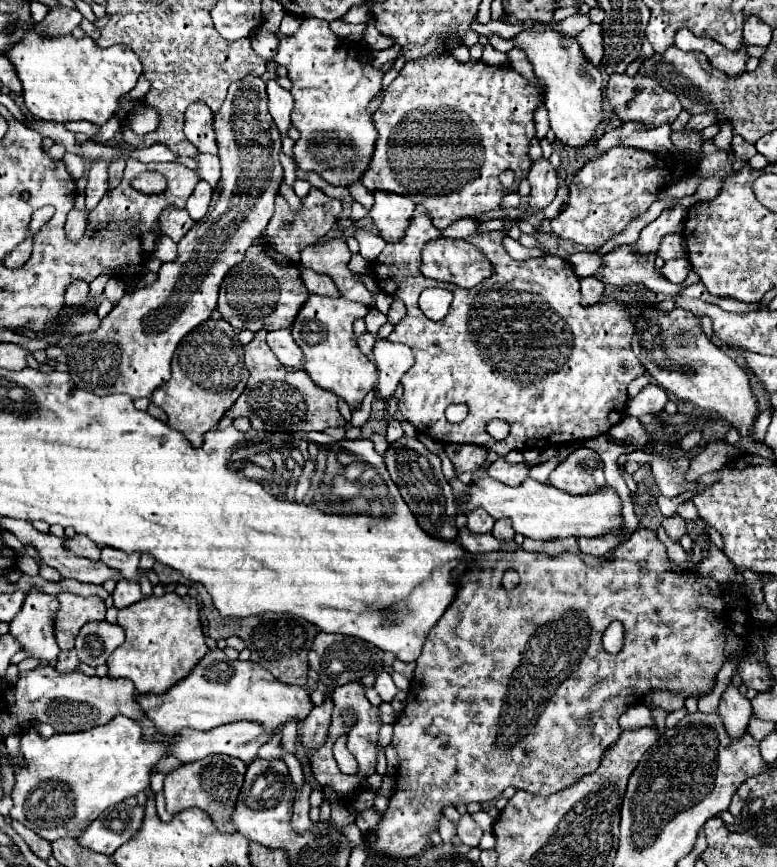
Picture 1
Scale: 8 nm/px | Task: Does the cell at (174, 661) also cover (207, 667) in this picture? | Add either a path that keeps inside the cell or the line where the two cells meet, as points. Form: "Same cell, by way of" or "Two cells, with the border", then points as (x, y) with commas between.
Two cells, with the border (138, 695), (149, 693), (161, 694), (171, 689), (173, 685), (189, 676), (194, 666), (197, 666), (197, 663), (205, 657), (209, 650)

